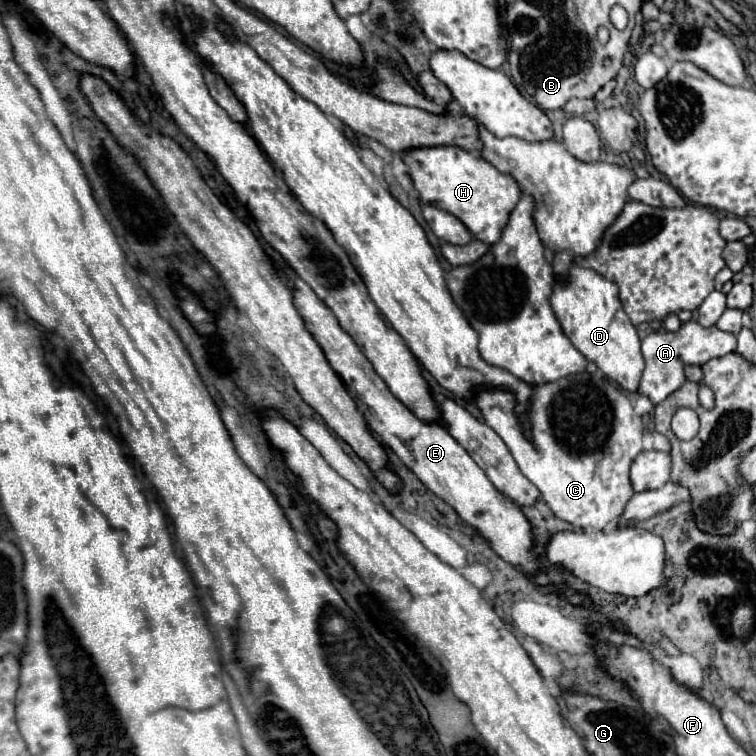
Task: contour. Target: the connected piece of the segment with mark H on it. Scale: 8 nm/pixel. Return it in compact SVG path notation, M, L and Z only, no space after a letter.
M451 145L407 149L403 153L403 161L409 167L413 189L417 189L419 201L423 205L433 205L449 211L451 215L461 219L461 223L465 223L475 239L487 245L497 243L507 223L509 211L513 211L517 199L521 197L519 185L513 177L499 173L479 155Z

